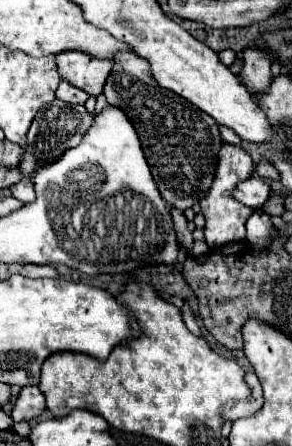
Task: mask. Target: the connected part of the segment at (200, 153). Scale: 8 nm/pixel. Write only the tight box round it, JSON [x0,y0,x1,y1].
[103,50,223,210]

